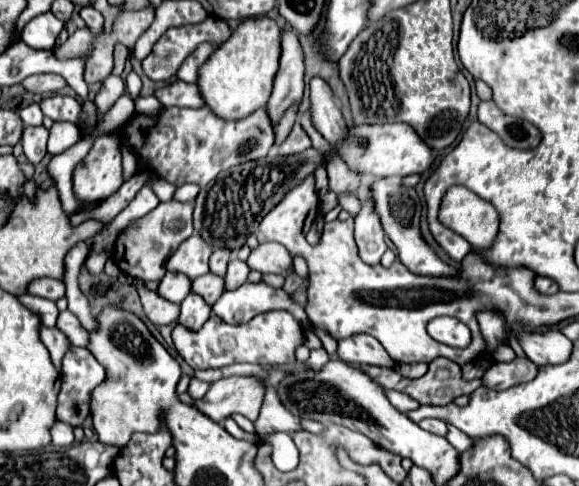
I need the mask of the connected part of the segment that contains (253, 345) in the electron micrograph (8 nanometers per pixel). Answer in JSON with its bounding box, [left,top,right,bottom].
[171,310,303,370]

